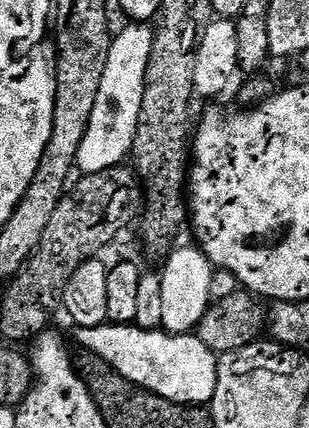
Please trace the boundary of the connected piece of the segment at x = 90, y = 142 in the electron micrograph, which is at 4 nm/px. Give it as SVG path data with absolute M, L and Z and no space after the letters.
M131 22L114 33L109 50L109 64L105 66L105 78L101 78L101 90L97 90L97 102L93 105L93 118L89 118L89 130L81 138L81 150L77 150L77 168L83 174L97 174L120 167L123 159L131 156L131 147L137 134L137 118L141 118L141 102L145 94L144 69L131 64L146 66L151 57L155 32L146 23Z

